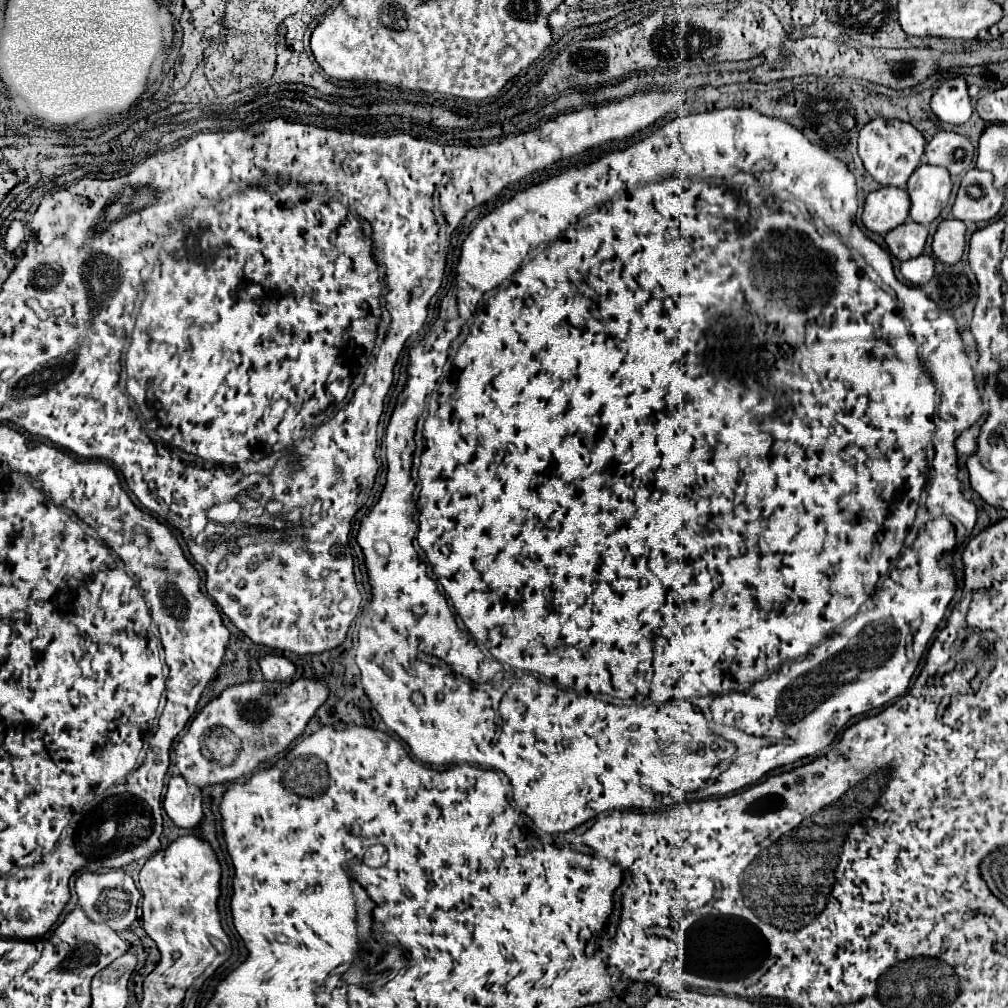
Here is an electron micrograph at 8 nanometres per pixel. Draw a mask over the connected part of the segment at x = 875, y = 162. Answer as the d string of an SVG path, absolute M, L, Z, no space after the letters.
M875 118L869 124L865 124L865 128L861 128L859 132L859 156L865 164L865 170L883 186L905 188L909 176L921 164L923 152L925 152L925 138L909 122Z

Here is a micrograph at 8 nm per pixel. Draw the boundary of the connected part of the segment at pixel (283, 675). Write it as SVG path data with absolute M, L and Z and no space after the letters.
M267 654L259 658L259 668L261 668L263 678L273 680L273 682L291 682L295 676L293 662L275 654Z

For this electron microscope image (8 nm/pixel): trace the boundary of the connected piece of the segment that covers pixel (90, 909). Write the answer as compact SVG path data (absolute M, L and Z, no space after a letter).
M123 870L111 872L83 872L75 882L75 892L79 896L79 906L83 912L99 924L111 926L115 932L123 932L135 920L135 910L139 902L139 890L135 888L133 878Z

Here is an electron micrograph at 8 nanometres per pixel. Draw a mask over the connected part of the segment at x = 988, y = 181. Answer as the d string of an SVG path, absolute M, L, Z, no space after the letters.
M969 170L959 186L953 216L963 222L993 220L1003 206L1001 192L993 186L993 174L983 170Z

